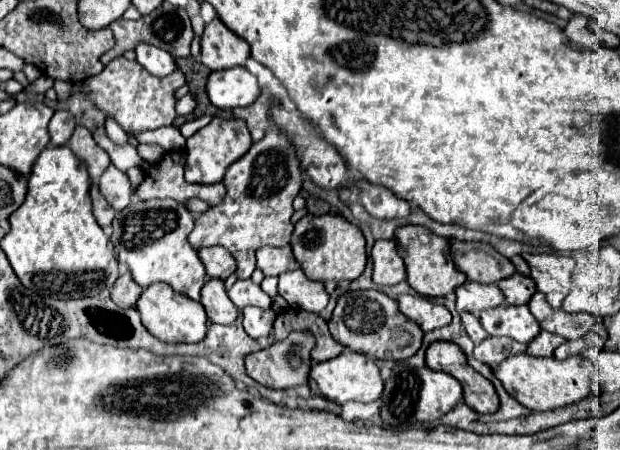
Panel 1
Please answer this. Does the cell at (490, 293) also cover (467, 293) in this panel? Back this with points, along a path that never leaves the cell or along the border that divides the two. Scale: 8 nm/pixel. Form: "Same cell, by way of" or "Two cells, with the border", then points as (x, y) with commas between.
Same cell, by way of (477, 298)

